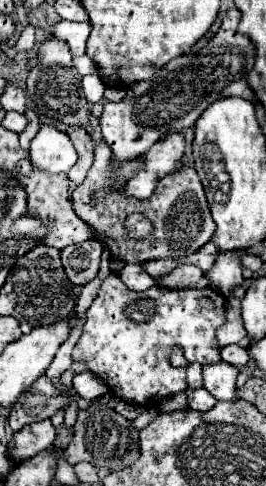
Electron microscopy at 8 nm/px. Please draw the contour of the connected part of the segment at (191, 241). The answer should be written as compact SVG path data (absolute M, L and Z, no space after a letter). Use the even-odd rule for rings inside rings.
M102 158L98 162L94 160L94 166L90 170L92 174L88 174L88 178L80 186L76 186L76 190L72 192L72 206L78 212L78 216L82 216L82 220L86 220L90 228L94 228L94 238L104 242L110 248L110 256L114 260L122 260L126 264L130 262L144 264L144 262L160 260L160 258L182 258L182 256L194 254L198 248L202 248L202 244L206 244L212 238L216 224L210 216L204 188L194 168L182 166L172 176L166 176L164 180L160 180L152 198L148 200L136 200L136 198L126 198L118 194L118 196L110 196L104 204L100 202L94 204L90 202L92 188L106 186L106 170L110 170L108 160L102 160ZM132 212L142 212L152 220L154 232L150 238L130 240L126 236L122 224L126 216Z

